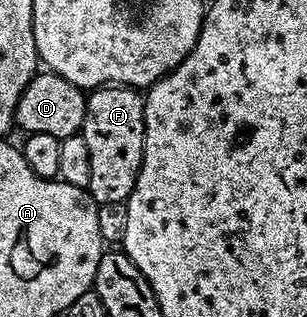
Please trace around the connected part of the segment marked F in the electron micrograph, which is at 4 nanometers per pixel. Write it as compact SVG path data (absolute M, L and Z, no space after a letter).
M99 86L85 99L85 119L79 131L89 153L89 182L87 189L93 201L102 207L124 203L135 188L145 151L145 100L140 89L132 86Z

